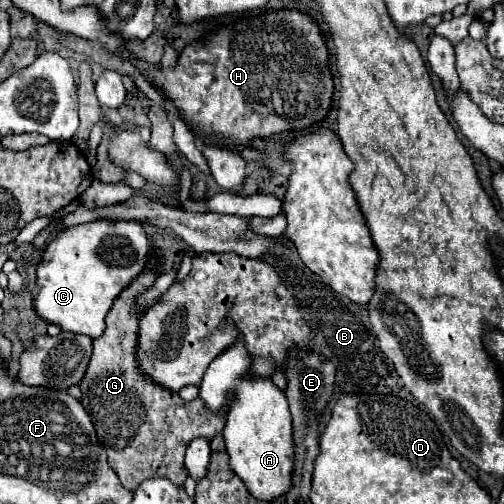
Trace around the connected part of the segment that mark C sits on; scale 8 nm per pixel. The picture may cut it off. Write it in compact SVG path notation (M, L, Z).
M97 219L91 223L63 229L43 251L43 259L37 267L37 285L33 289L35 311L49 323L59 325L63 331L83 333L89 337L101 335L105 329L105 315L111 309L113 299L143 271L145 257L149 251L149 239L143 225L137 221Z

